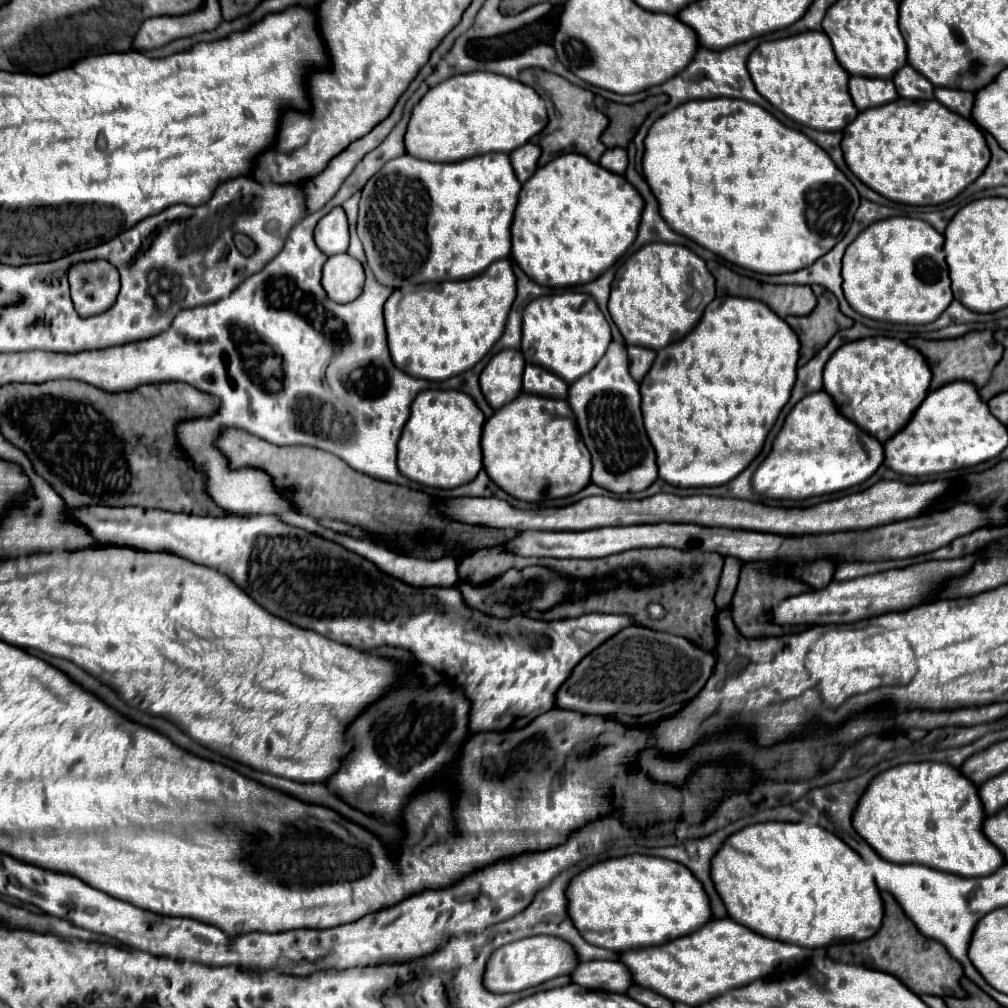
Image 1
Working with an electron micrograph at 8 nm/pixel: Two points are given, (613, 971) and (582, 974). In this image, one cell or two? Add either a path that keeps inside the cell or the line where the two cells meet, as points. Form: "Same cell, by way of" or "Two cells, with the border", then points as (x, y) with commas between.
Same cell, by way of (606, 976)

